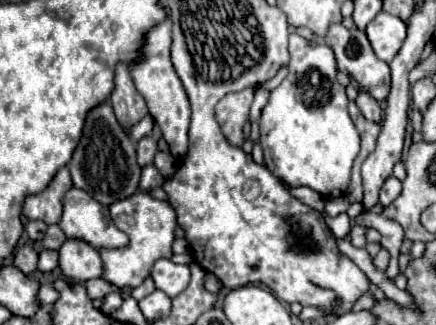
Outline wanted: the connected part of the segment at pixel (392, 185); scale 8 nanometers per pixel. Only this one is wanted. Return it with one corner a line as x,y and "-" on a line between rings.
390,176
390,178
384,182
382,190
380,190
380,204
382,204
382,206
390,206
390,204
400,196
400,190
402,190
402,182
396,180
394,176

